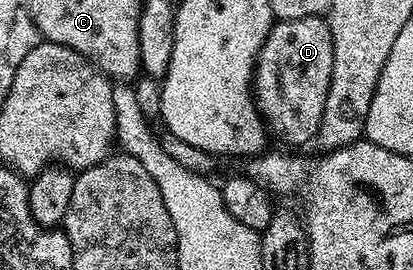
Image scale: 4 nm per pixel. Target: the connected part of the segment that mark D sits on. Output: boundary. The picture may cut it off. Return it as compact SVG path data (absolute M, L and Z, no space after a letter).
M321 16L280 20L270 29L268 38L254 64L254 100L266 127L286 144L310 144L318 133L320 118L324 118L324 102L332 82L332 30Z

